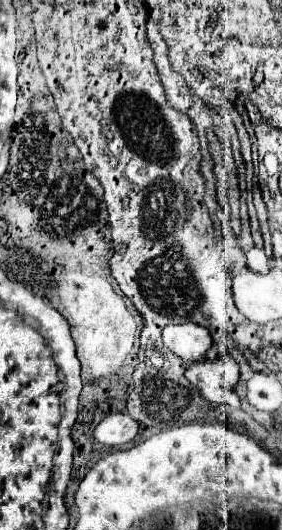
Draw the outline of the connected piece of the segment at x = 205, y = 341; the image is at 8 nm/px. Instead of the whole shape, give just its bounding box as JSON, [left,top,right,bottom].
[163,322,213,364]

